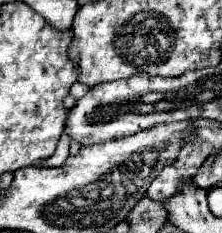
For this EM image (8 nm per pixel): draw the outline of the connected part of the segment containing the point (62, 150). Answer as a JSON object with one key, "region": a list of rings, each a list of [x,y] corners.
{"region":[[[63,132],[63,136],[61,136],[61,140],[59,140],[59,146],[57,146],[57,150],[55,150],[55,154],[47,160],[47,162],[41,162],[41,164],[45,164],[45,166],[59,166],[61,162],[65,162],[67,160],[67,156],[69,156],[69,136],[67,136],[67,132]]]}

